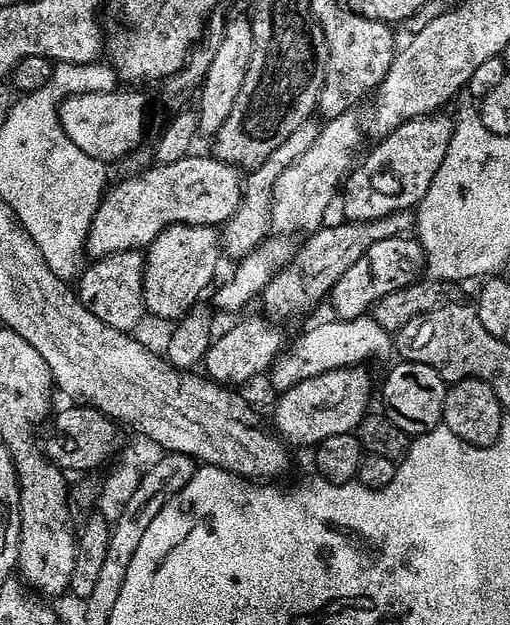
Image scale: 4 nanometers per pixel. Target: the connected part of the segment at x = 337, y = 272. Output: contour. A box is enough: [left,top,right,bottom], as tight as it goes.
[260,210,416,320]

